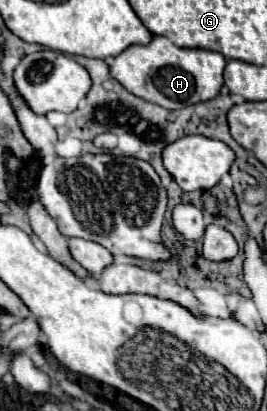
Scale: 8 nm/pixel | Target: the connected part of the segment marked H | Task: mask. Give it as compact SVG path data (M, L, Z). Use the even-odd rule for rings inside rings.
M155 35L149 45L131 45L121 55L117 55L111 63L111 75L133 95L149 103L161 105L165 109L183 109L219 95L223 87L225 65L227 59L221 53L177 47L167 37Z

